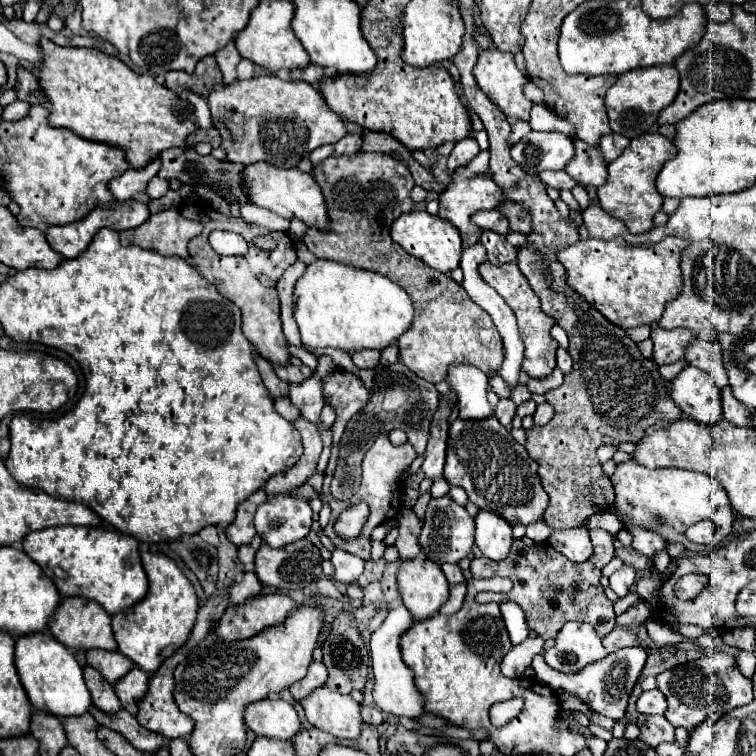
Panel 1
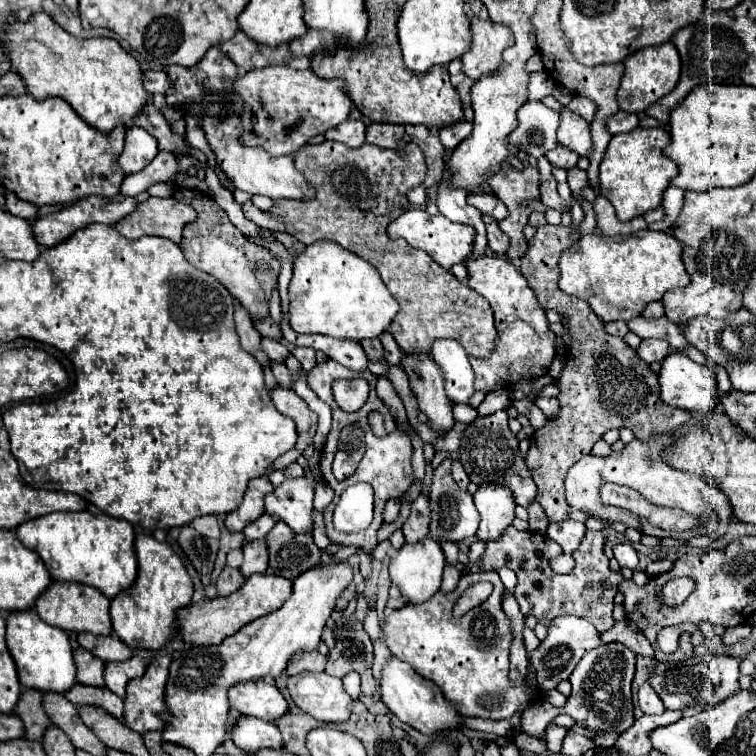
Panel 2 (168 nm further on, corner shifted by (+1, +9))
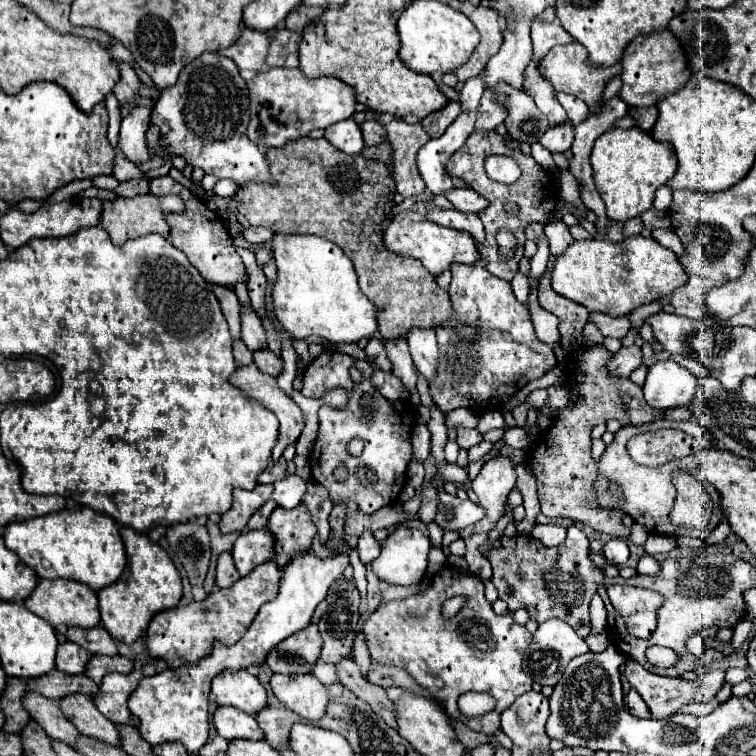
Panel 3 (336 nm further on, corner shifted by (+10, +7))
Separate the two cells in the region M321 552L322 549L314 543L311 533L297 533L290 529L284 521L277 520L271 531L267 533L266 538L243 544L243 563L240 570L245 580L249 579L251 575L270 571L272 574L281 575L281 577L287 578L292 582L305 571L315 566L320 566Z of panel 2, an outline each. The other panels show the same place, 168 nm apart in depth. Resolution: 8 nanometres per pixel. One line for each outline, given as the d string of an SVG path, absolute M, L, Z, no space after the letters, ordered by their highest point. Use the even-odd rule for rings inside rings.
M277 520L267 533L268 568L292 582L305 571L320 566L322 549L314 543L311 533L297 533L287 523Z
M266 538L256 539L243 544L243 563L240 567L245 580L251 575L265 573L268 568L268 545Z

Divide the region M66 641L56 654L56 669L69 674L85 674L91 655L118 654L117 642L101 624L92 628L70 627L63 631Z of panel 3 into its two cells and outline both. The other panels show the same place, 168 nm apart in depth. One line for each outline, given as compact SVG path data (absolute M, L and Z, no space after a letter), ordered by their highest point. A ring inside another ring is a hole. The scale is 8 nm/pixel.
M101 624L92 628L70 627L64 629L67 642L75 643L91 655L114 656L118 654L117 642Z
M63 642L57 648L56 669L69 674L85 674L86 664L90 659L86 649L80 648L75 643Z

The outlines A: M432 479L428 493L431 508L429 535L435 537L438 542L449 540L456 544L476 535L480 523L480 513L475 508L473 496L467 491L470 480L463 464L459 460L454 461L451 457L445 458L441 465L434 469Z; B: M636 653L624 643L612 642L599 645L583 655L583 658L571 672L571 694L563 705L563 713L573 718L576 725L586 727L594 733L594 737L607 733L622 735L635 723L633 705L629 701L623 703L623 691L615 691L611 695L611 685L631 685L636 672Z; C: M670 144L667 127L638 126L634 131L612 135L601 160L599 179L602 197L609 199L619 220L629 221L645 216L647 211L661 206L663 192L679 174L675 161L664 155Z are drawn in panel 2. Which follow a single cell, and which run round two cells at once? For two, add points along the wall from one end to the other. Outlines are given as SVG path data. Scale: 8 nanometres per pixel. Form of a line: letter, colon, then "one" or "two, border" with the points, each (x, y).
A: two, border (454, 461), (451, 470), (452, 478), (459, 487), (466, 490)
B: one
C: one

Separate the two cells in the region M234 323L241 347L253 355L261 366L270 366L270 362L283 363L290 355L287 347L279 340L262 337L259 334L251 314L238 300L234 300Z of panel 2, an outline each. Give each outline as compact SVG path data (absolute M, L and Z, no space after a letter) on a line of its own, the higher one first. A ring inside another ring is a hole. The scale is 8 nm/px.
M234 300L234 323L243 350L253 355L261 366L270 366L270 359L263 353L261 347L262 335L254 326L251 314L247 312L245 307L241 306L241 302L238 300Z
M262 337L261 347L263 353L265 353L267 358L270 359L270 362L283 363L285 359L290 355L287 347L276 339Z

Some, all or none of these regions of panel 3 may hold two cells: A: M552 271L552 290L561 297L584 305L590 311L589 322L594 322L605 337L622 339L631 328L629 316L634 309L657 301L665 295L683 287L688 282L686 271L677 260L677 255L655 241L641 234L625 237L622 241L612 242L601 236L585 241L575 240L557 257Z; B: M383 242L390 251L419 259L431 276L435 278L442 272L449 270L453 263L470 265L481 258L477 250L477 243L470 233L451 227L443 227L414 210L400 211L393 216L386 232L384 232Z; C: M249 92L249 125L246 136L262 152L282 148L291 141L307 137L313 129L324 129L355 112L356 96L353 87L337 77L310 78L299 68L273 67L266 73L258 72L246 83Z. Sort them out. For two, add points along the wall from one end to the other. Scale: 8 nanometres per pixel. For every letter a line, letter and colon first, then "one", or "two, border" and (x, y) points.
A: two, border (590, 312), (603, 312), (614, 317), (627, 316)
B: one
C: one

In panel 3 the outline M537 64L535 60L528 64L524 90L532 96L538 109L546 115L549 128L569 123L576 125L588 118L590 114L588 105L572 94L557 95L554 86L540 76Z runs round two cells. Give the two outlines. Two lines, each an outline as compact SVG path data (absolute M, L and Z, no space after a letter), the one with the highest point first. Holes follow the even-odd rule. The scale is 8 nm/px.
M531 60L525 71L524 90L532 96L538 109L546 115L549 128L557 128L557 125L569 124L569 118L565 109L560 105L554 86L540 76L537 62Z
M558 93L558 100L560 105L565 109L571 124L576 125L578 122L582 122L588 118L590 114L589 108L582 99L572 94Z

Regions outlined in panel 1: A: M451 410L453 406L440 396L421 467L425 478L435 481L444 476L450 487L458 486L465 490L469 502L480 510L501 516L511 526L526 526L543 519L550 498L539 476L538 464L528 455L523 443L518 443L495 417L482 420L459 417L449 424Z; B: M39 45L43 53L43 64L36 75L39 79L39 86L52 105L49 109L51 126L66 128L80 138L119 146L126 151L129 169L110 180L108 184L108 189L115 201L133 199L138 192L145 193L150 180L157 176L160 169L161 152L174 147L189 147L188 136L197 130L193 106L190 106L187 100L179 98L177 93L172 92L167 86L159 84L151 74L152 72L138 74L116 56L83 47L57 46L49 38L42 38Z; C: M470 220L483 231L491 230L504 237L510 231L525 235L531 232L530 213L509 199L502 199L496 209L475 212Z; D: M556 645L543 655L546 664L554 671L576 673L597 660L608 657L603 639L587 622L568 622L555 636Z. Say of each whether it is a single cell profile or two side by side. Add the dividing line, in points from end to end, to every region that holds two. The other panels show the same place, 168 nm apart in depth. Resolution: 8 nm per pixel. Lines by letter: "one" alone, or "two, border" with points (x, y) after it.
A: two, border (449, 424), (446, 434), (446, 449), (442, 468), (443, 475)
B: two, border (158, 159), (152, 159), (146, 165), (137, 169), (129, 169)
C: two, border (494, 209), (505, 217), (510, 230)
D: one

